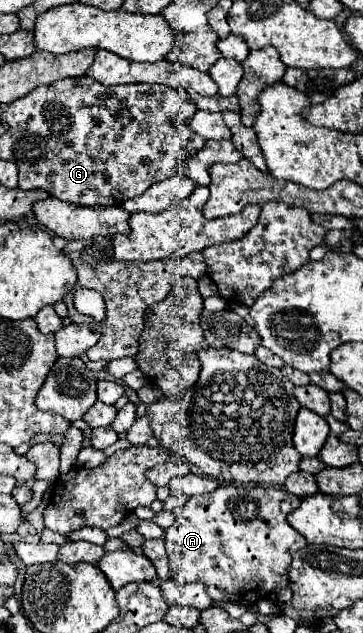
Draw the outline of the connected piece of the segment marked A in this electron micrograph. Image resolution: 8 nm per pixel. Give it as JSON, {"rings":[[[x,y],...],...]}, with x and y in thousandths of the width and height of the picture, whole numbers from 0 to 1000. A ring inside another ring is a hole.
{"rings":[[[601,768],[579,780],[523,784],[496,803],[479,831],[457,840],[457,869],[468,882],[474,913],[496,923],[556,919],[590,951],[705,951],[738,945],[760,929],[799,923],[793,894],[804,875],[843,863],[843,853],[793,828],[788,815],[815,806],[826,787],[766,771],[672,771],[672,768]]]}

